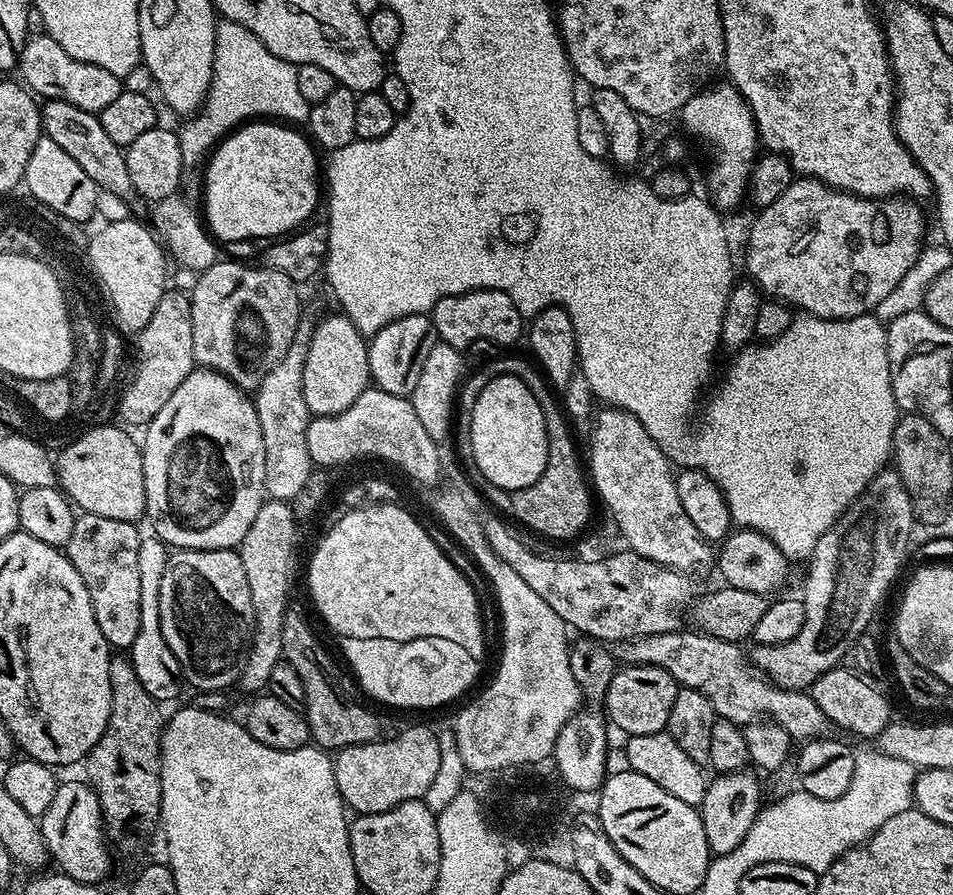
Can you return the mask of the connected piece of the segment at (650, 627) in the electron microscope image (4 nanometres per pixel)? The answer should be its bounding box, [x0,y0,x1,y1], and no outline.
[484,519,694,642]

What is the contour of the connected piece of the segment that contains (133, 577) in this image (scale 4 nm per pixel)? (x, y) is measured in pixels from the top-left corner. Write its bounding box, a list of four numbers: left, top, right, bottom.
[66,512,142,650]

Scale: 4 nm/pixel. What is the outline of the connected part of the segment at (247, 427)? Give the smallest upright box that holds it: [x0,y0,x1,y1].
[143,367,266,550]

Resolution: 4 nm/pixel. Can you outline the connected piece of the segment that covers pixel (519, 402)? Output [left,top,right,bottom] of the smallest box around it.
[470,376,548,494]

